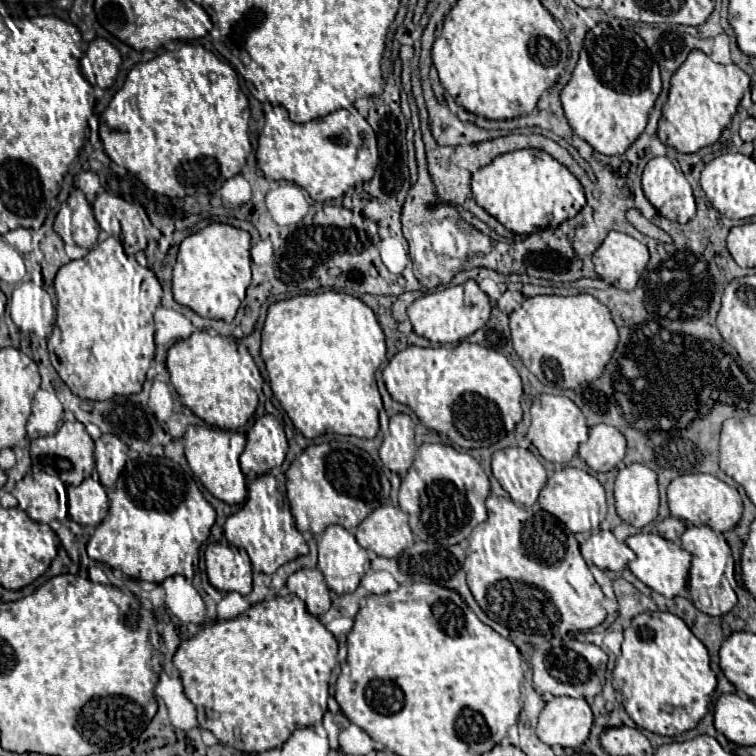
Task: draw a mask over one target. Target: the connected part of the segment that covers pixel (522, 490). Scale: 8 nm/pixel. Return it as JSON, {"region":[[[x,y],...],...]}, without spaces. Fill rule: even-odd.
{"region":[[[504,448],[492,456],[492,474],[516,504],[532,506],[546,484],[546,470],[524,448]]]}

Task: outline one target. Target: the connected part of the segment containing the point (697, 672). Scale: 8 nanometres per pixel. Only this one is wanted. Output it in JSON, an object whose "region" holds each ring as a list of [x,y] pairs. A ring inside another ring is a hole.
{"region":[[[642,612],[624,630],[622,654],[614,668],[614,686],[622,694],[626,714],[638,728],[676,736],[696,728],[708,712],[716,676],[710,670],[706,646],[670,612]]]}

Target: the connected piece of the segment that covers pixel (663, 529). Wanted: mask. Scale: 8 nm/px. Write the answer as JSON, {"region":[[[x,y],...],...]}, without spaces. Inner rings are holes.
{"region":[[[664,518],[660,524],[658,524],[658,530],[660,530],[660,536],[664,536],[666,540],[672,540],[672,542],[680,542],[680,536],[684,534],[686,530],[686,524],[678,518]]]}

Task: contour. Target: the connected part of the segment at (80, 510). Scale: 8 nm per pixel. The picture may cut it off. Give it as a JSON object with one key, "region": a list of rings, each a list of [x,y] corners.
{"region":[[[88,478],[80,486],[68,486],[66,498],[68,516],[82,526],[98,526],[108,516],[106,490],[96,478]]]}

